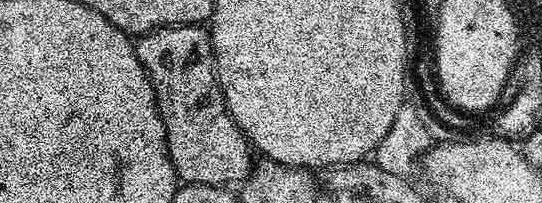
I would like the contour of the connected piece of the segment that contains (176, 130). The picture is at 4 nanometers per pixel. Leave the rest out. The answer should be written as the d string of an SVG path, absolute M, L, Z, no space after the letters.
M202 25L198 26L163 26L159 30L151 30L148 34L142 35L135 42L135 55L141 60L141 64L147 73L147 79L151 82L151 87L155 93L155 105L159 107L159 115L163 121L163 127L167 133L167 151L171 157L171 163L175 169L176 175L184 183L194 184L197 186L213 186L217 182L230 182L237 178L242 178L247 172L247 151L249 144L242 130L236 126L235 121L227 113L227 105L223 99L223 93L219 87L219 77L215 75L215 54L211 50L211 35Z

